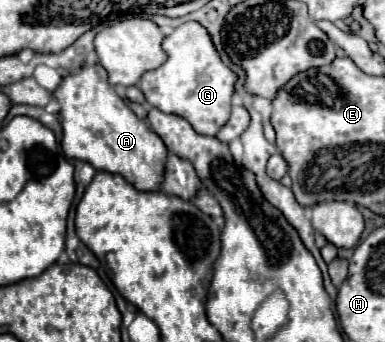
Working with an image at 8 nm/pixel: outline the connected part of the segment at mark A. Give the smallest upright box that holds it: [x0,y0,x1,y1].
[54,64,168,192]

